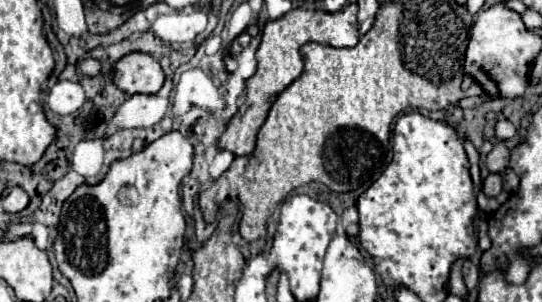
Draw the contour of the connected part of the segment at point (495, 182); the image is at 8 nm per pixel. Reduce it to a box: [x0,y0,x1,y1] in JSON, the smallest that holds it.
[483,173,501,197]

